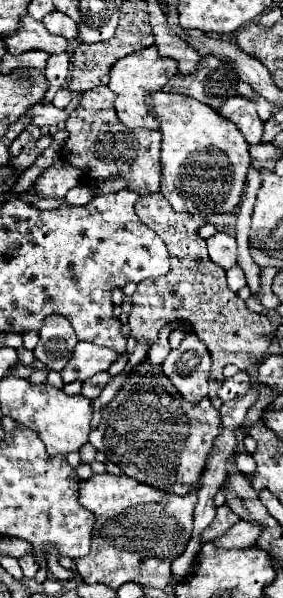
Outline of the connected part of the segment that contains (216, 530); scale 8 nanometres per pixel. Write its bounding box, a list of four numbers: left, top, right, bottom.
[201,505,239,541]

